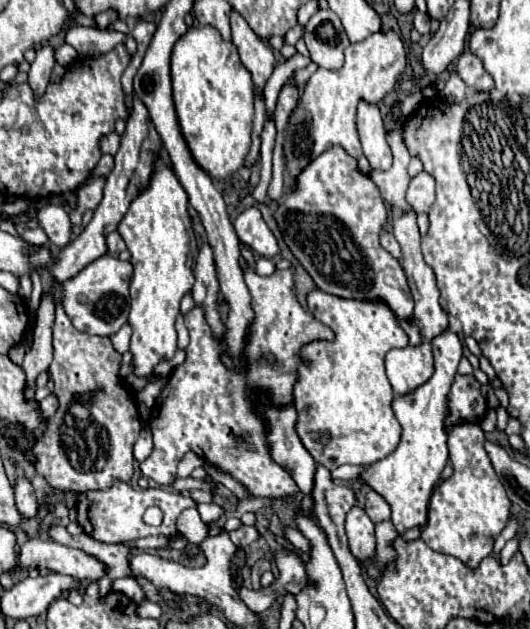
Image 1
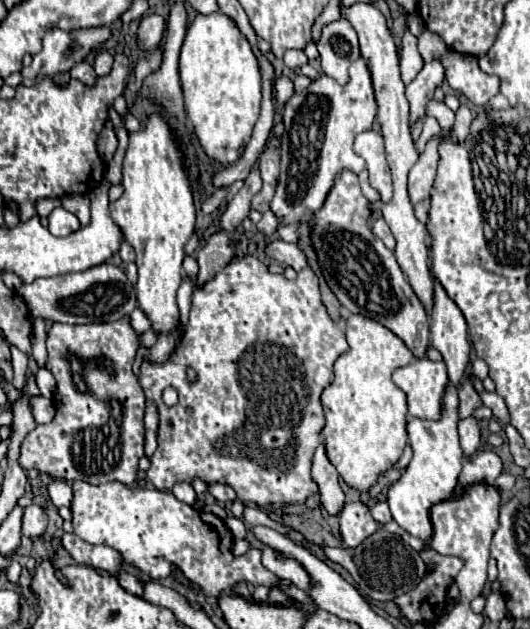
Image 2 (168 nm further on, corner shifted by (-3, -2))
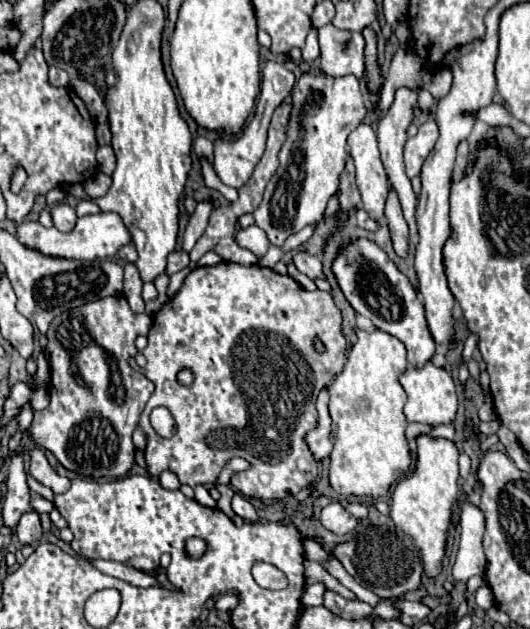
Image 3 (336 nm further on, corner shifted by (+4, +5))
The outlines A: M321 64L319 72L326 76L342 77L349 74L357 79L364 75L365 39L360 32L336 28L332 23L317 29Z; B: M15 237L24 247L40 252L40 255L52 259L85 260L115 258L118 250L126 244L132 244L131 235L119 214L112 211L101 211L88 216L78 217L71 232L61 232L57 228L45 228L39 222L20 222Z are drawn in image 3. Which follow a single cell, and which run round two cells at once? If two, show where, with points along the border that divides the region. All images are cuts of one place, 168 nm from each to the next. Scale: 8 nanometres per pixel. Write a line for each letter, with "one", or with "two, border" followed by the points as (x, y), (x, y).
A: one
B: one

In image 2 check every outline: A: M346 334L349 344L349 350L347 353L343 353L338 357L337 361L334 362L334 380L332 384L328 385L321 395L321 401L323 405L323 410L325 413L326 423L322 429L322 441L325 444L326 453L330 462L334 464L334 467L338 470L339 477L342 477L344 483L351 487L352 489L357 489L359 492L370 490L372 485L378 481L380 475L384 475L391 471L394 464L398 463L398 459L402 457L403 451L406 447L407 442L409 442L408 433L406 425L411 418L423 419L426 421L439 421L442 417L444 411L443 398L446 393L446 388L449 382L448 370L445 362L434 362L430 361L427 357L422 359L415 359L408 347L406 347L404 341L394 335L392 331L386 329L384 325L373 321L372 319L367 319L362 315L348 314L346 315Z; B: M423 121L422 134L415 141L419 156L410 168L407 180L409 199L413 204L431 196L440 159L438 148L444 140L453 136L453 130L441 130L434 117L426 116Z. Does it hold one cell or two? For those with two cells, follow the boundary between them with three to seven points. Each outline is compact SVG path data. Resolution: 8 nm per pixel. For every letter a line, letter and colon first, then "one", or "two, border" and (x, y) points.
A: two, border (413, 358), (398, 367), (391, 376), (392, 381), (405, 394), (410, 418)
B: two, border (441, 130), (425, 143), (424, 148), (419, 154)

